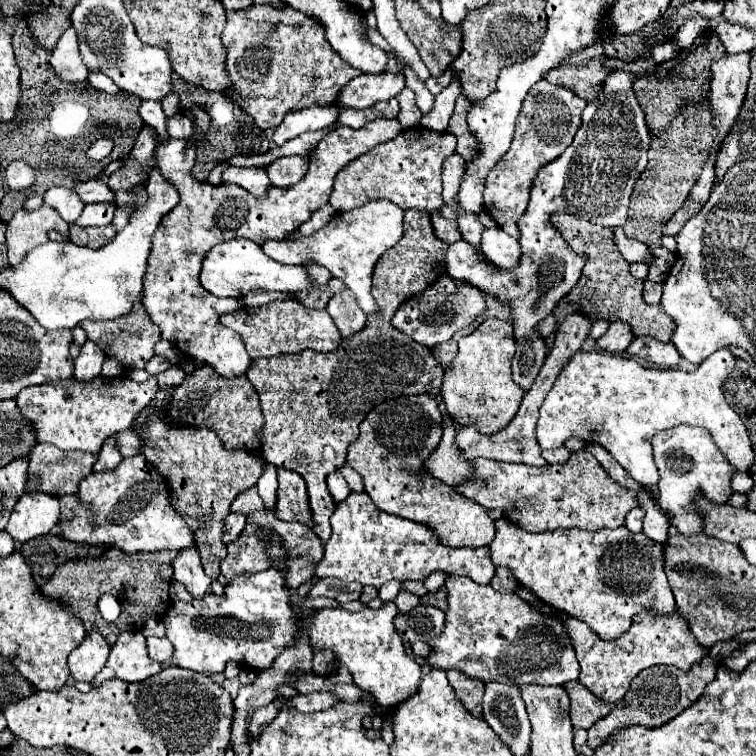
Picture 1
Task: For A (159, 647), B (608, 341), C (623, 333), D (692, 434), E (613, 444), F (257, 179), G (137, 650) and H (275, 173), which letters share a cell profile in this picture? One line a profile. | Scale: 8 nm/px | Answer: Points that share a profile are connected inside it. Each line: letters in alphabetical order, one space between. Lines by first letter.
A
B C
D
E
F
G
H

